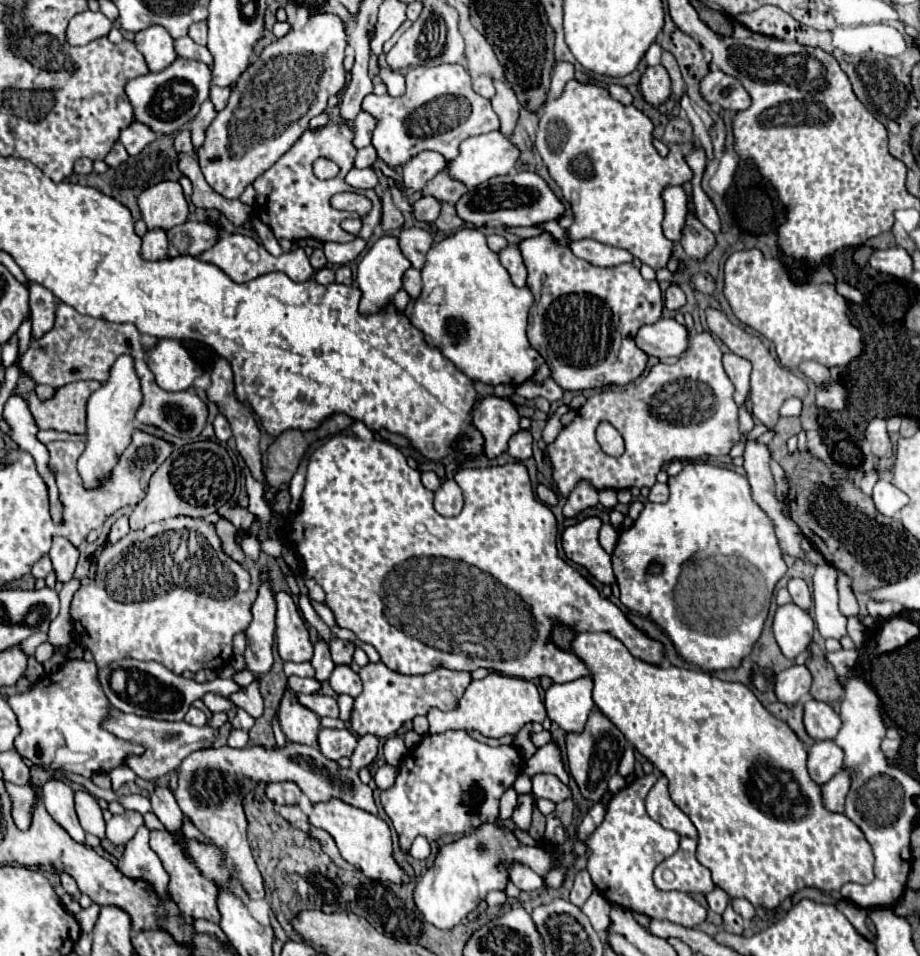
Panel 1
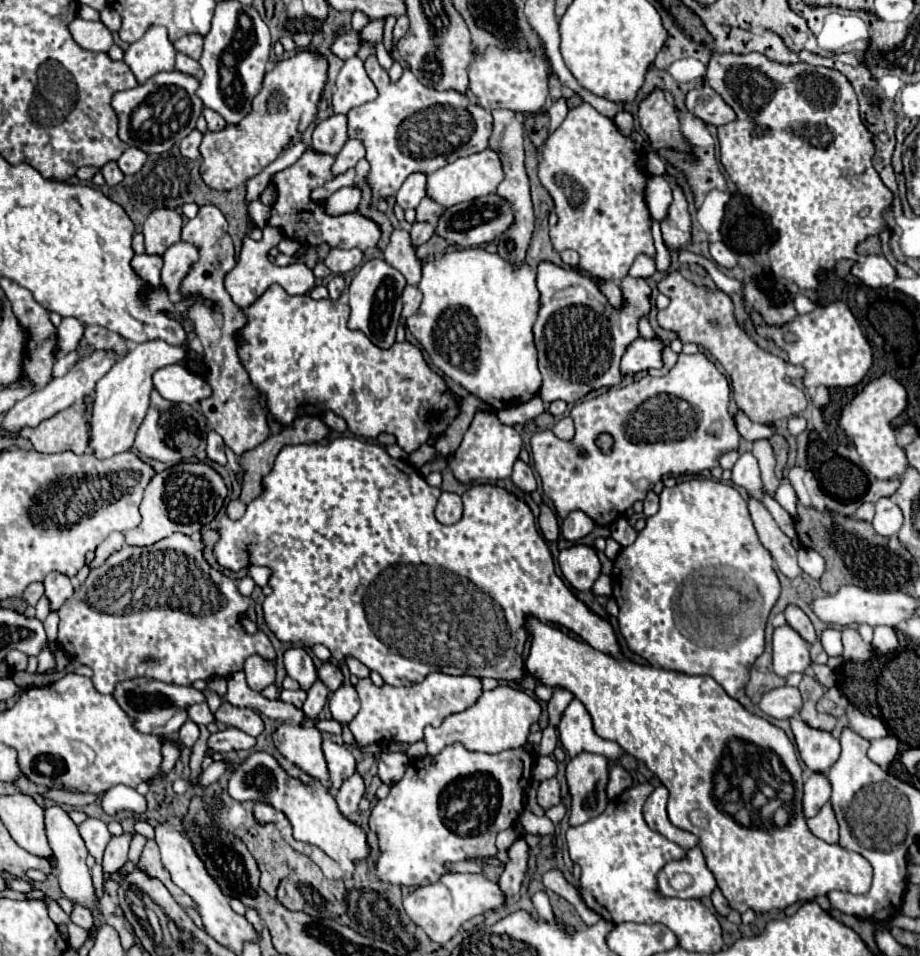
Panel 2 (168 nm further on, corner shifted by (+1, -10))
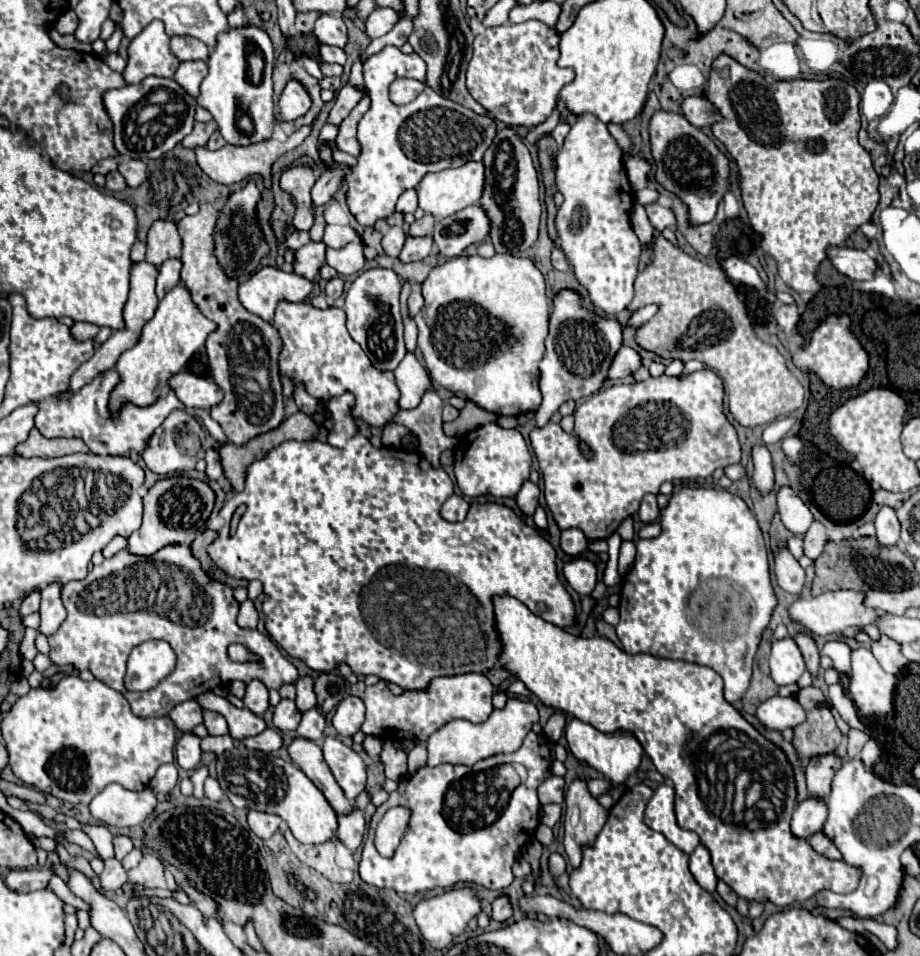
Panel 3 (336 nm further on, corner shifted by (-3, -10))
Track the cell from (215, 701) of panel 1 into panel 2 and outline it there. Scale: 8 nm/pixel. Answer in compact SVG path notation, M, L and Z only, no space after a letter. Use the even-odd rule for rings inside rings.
M196 703L196 705L188 707L188 719L194 721L196 725L208 725L214 721L214 715L210 713L206 703Z

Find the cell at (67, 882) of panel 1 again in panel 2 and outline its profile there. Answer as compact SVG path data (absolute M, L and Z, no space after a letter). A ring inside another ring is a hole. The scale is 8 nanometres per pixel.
M74 905L74 911L72 911L70 917L78 927L82 927L90 935L90 931L92 931L92 915L88 913L88 909L80 909L80 905Z

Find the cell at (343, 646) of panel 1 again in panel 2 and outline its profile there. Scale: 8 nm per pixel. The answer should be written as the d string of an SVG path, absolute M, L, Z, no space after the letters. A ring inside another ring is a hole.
M326 661L326 663L322 663L322 667L318 669L318 679L328 687L328 691L330 693L334 693L340 685L342 685L342 671L338 669L338 665L336 663L330 663L330 661Z

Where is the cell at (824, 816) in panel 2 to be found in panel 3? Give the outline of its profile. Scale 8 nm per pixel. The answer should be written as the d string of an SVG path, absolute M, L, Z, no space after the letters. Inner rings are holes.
M824 831L814 833L812 837L808 837L808 841L814 847L814 851L818 851L830 859L840 859L840 851L836 849L836 845L832 845L832 839Z

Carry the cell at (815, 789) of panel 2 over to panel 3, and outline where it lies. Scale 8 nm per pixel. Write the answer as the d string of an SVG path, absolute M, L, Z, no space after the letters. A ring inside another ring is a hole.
M806 797L792 815L792 835L810 837L824 827L826 817L828 805L824 801L816 801L816 797Z

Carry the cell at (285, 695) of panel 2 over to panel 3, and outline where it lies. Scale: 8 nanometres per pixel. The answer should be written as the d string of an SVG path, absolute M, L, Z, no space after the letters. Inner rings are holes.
M282 699L274 709L274 725L282 731L296 729L302 719L302 713L296 709L294 699Z

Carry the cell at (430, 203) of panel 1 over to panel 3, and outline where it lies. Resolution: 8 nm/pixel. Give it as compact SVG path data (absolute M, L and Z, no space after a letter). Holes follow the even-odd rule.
M406 237L404 249L400 253L400 261L410 263L410 261L422 261L424 257L428 257L428 253L432 251L432 237Z

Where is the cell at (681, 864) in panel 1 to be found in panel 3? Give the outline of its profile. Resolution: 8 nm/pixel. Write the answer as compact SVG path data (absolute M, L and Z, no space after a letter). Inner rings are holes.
M698 845L694 849L694 853L690 855L690 873L694 875L696 883L708 891L708 893L714 893L716 891L716 875L714 875L714 869L712 869L712 863L710 863L710 853L704 845Z

